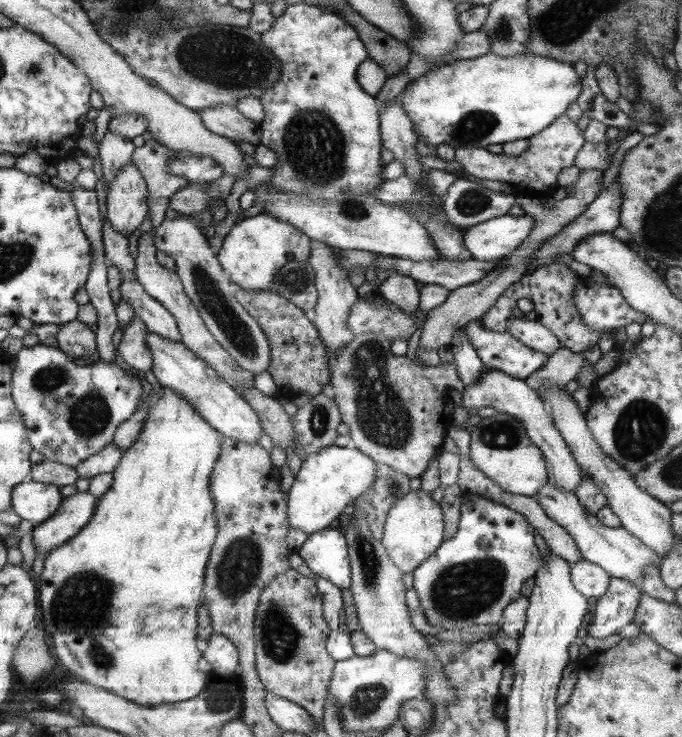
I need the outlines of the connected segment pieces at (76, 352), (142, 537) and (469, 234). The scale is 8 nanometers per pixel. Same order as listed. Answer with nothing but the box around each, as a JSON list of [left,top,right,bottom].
[[58,320,97,360],[39,384,223,706],[463,213,535,261]]

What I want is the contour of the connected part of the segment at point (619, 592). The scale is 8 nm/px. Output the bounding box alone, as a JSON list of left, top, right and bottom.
[584,578,642,638]

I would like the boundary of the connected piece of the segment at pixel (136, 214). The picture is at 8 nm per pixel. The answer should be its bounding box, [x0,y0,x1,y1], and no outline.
[107,162,149,237]

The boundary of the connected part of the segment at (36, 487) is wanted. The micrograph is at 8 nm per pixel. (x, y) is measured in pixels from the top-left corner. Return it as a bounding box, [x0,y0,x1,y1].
[11,480,63,524]

